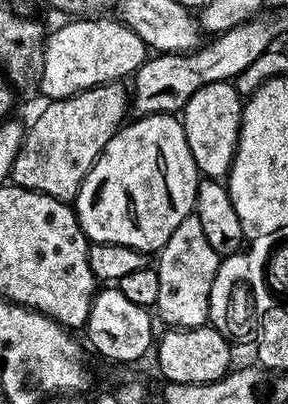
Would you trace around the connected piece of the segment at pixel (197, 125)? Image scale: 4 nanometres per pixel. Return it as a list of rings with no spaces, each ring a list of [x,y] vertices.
[[[212,82],[196,90],[196,94],[192,94],[192,98],[188,98],[182,107],[180,119],[188,138],[188,150],[192,150],[192,158],[203,177],[211,180],[229,177],[238,145],[243,103],[243,97],[234,89],[233,83]]]

